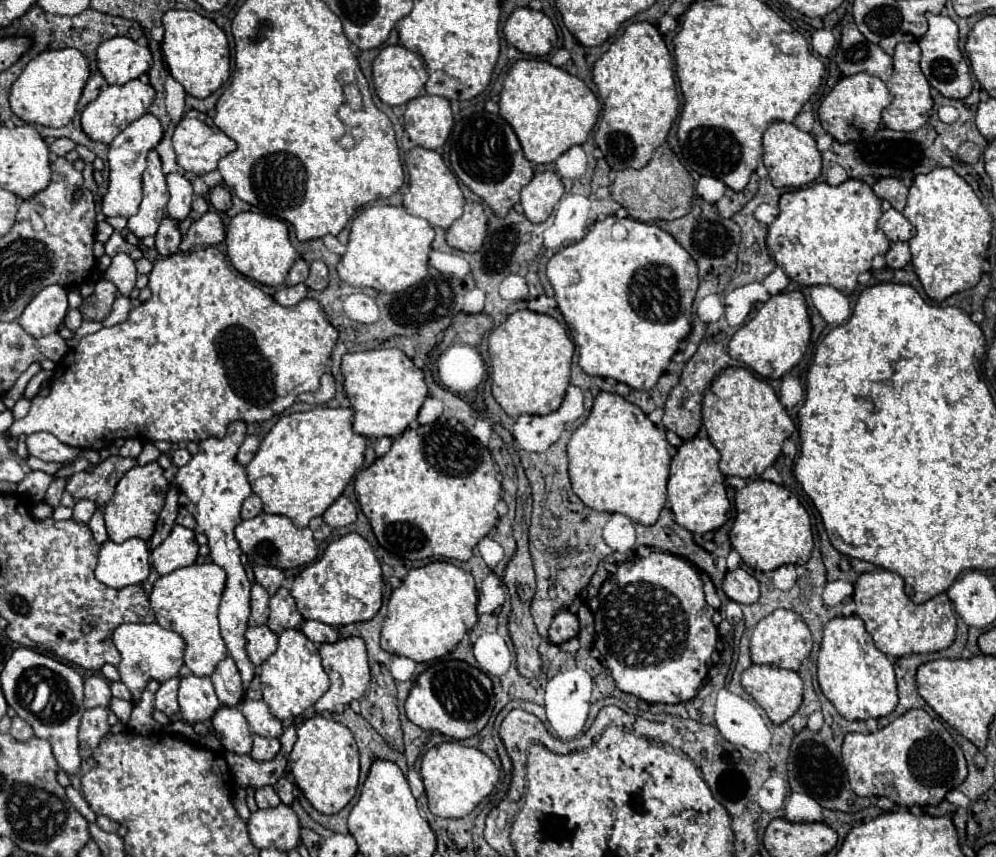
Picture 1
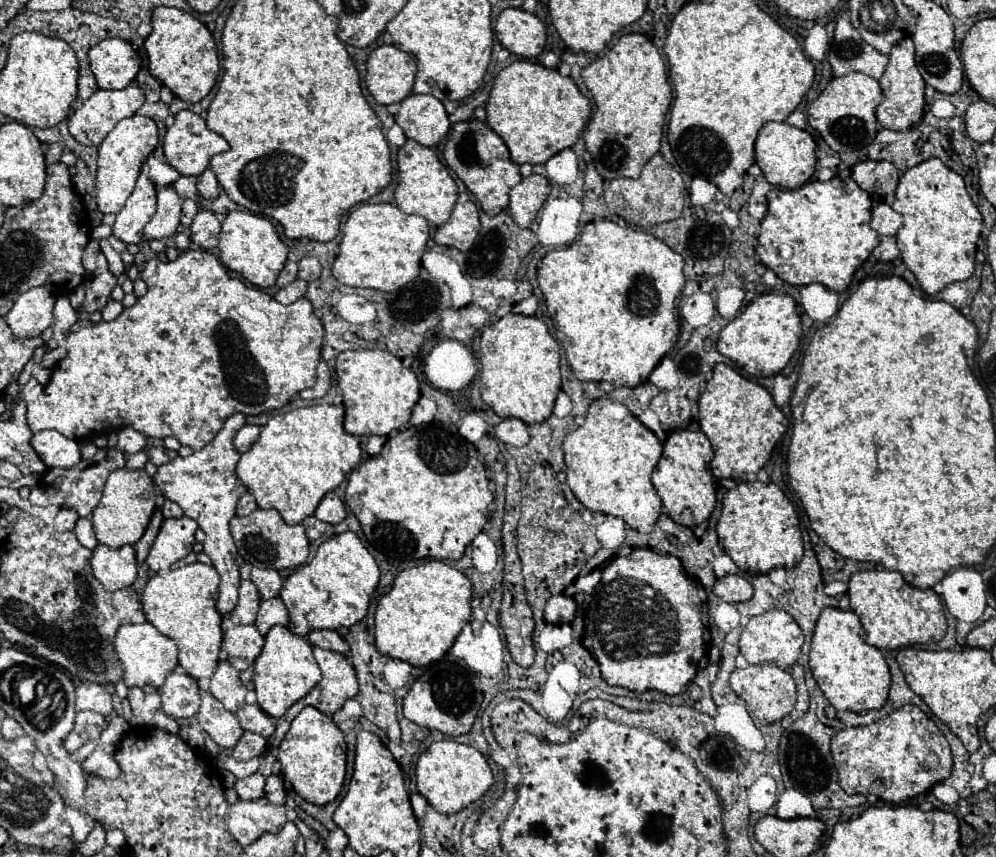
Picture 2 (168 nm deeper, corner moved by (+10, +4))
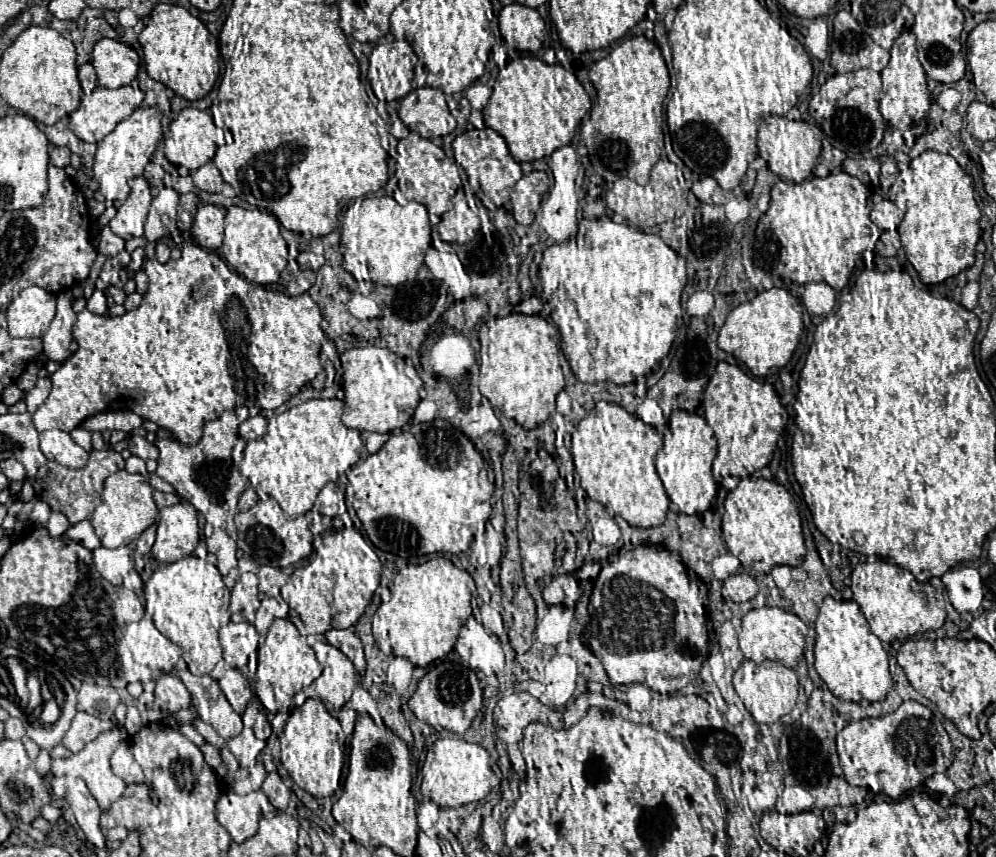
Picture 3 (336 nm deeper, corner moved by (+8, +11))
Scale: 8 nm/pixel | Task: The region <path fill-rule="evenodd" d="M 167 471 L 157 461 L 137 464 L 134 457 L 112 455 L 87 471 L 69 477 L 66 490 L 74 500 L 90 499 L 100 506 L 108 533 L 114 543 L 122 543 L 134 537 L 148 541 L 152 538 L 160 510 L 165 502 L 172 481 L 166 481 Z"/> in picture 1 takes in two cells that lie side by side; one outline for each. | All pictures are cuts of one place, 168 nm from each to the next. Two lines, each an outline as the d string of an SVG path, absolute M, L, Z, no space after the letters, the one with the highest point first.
M109 456L87 471L74 473L69 477L65 491L76 501L90 499L101 507L110 501L118 481L136 465L134 457Z
M157 461L132 467L118 481L116 490L106 504L101 506L108 537L114 543L122 543L134 537L148 541L152 538L160 510L165 502L172 481L166 481L167 471Z

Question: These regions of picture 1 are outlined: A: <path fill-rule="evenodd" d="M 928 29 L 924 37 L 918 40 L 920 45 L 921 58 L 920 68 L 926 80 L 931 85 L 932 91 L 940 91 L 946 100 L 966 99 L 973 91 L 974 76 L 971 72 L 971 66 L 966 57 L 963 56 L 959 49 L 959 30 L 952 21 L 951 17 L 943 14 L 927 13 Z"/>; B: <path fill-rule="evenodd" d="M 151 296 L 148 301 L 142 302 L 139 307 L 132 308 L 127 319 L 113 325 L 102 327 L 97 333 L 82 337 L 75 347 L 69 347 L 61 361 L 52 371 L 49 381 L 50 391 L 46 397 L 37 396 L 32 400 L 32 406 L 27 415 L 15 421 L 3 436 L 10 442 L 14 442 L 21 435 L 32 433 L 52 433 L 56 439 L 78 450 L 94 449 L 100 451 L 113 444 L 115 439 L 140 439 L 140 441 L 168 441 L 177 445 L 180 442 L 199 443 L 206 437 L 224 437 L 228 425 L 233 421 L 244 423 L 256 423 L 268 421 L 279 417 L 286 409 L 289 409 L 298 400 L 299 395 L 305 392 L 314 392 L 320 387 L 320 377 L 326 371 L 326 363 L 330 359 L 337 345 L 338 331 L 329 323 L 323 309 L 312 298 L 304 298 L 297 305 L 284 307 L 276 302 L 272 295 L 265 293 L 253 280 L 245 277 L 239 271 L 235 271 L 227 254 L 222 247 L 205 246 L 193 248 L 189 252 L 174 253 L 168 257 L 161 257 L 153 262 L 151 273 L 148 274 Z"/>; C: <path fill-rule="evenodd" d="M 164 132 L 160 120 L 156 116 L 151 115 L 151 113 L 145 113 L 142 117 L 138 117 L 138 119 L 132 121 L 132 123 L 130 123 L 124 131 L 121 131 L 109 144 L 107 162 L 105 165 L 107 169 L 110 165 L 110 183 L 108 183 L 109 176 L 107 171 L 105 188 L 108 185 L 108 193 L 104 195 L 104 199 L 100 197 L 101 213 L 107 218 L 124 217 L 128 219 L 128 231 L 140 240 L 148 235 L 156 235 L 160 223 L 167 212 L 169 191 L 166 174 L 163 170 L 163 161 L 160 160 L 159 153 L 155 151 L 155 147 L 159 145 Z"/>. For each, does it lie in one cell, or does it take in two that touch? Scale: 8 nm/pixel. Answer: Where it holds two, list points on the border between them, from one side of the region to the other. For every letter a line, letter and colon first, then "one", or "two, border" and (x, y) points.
A: one
B: one
C: two, border (154, 149), (146, 154), (146, 166), (141, 177), (142, 197), (138, 210), (127, 218)

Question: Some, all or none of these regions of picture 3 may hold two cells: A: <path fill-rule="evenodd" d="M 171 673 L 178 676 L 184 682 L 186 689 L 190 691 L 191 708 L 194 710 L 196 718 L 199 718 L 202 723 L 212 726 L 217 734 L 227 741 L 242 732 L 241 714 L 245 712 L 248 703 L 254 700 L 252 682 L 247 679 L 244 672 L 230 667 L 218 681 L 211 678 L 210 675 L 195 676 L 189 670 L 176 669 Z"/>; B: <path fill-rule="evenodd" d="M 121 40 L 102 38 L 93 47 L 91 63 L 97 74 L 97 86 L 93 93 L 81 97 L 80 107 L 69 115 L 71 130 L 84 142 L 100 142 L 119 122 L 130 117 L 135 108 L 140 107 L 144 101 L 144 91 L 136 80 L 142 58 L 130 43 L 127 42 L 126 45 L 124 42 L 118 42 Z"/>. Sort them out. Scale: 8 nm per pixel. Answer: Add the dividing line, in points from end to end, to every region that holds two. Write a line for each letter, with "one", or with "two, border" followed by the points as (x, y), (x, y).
A: two, border (217, 681), (226, 700), (240, 715)
B: two, border (135, 79), (125, 85), (114, 88), (97, 85)

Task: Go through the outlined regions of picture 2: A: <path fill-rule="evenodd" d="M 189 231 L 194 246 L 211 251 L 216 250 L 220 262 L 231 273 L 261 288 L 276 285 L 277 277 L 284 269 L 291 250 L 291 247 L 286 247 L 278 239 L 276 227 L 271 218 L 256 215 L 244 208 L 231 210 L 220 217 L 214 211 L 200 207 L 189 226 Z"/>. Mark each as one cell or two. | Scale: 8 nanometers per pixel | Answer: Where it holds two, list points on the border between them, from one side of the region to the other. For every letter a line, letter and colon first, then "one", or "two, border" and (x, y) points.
A: two, border (221, 217), (220, 234), (216, 249)

